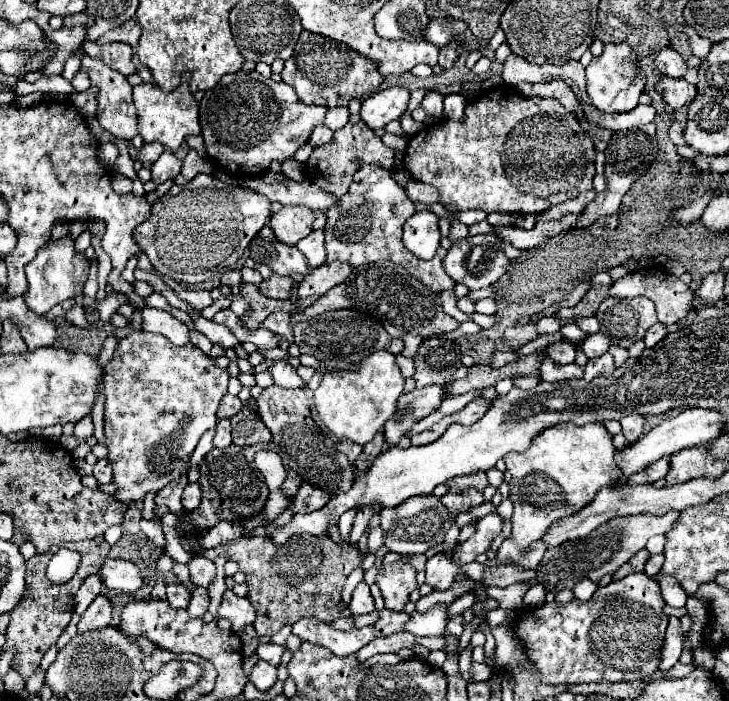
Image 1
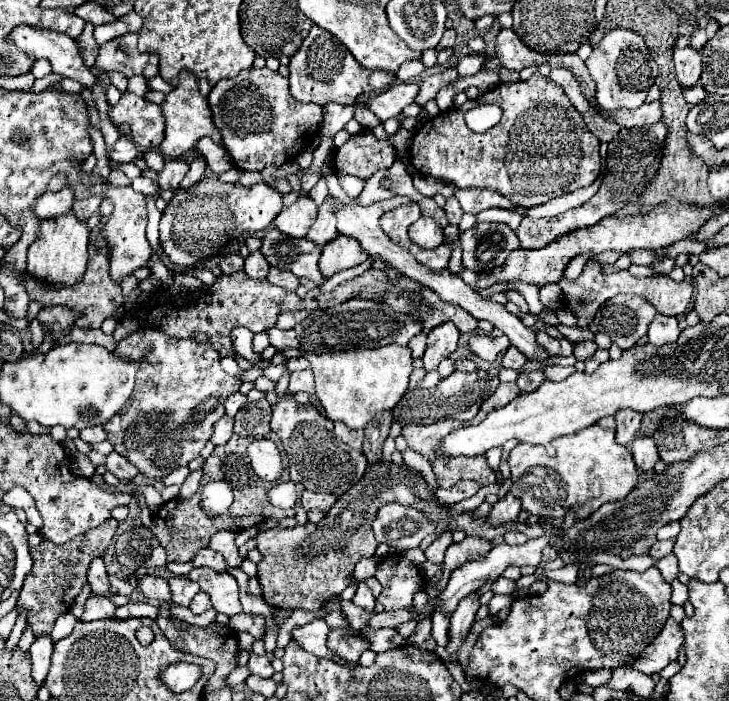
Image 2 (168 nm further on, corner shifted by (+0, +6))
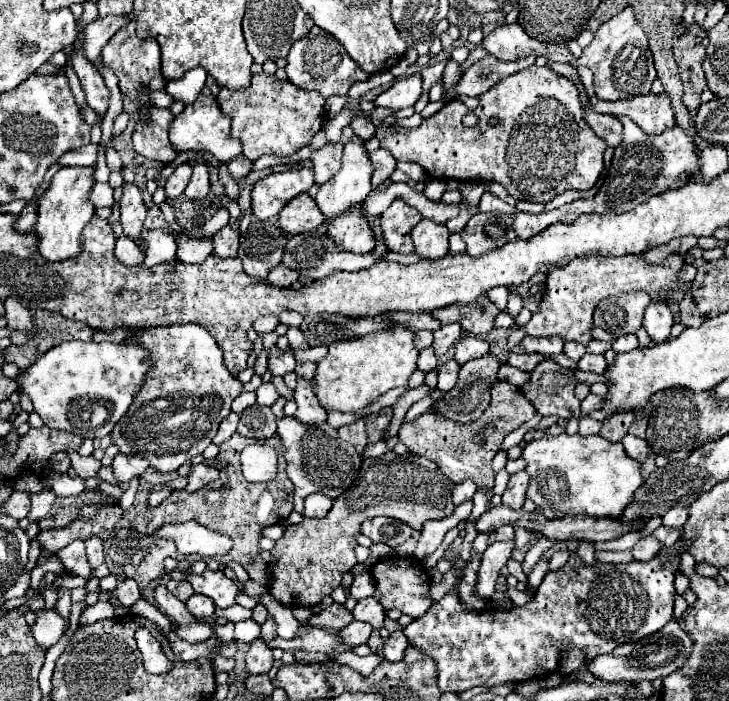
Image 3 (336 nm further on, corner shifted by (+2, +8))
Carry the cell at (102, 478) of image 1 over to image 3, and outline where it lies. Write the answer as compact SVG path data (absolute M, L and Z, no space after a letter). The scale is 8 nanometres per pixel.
M116 454L114 462L114 476L118 482L130 482L136 476L142 476L142 472L148 468L148 462L142 460L140 456L126 456L126 454Z

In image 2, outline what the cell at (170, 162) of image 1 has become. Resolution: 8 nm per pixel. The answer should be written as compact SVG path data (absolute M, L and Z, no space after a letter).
M168 158L164 170L160 172L160 188L176 192L182 178L186 176L186 170L188 170L188 164L184 160L170 160Z

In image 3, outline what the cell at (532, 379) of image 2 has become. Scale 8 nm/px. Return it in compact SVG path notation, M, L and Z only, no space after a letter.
M542 360L520 390L542 416L570 420L580 416L580 412L574 412L574 388L576 380L570 368L562 368L554 360Z

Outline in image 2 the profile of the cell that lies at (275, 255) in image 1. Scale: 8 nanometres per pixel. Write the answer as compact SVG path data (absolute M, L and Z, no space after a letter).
M270 228L262 240L262 254L270 266L292 272L298 278L308 278L318 286L324 284L322 272L318 270L322 248L308 238L290 238Z

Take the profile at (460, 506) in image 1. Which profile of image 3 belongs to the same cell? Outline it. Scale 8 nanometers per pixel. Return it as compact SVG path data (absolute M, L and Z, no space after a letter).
M462 480L462 482L456 484L454 490L452 490L452 502L458 506L458 504L462 504L462 502L466 502L466 500L472 500L476 488L478 488L478 486L476 486L472 480Z

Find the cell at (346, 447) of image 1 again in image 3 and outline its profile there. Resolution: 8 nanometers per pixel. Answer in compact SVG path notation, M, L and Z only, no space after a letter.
M362 418L356 420L354 424L342 426L338 430L338 434L340 434L342 440L350 442L356 448L356 452L362 452L366 448L366 444L368 444L368 440L366 440L366 428L364 428L364 420Z

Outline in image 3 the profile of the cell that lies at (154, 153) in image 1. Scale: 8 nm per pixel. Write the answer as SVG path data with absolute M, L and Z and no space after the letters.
M90 143L76 150L67 152L64 156L58 159L58 164L61 166L83 166L88 167L96 163L97 160L97 145Z

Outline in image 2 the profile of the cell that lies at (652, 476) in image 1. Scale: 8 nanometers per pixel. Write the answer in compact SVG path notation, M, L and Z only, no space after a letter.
M636 438L632 442L632 456L634 456L636 468L642 472L650 472L654 468L654 464L660 460L652 438Z

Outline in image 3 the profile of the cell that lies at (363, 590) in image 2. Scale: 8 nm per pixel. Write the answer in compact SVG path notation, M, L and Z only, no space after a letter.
M362 598L358 600L356 608L354 608L354 618L362 620L362 622L370 622L376 630L382 628L382 620L384 620L384 608L374 600L374 598Z

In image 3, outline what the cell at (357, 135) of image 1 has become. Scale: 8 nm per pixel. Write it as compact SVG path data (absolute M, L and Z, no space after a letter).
M378 148L374 152L368 152L368 158L374 166L374 174L372 174L372 186L376 184L382 184L384 180L388 180L388 176L394 172L396 168L396 158L384 150L384 148Z

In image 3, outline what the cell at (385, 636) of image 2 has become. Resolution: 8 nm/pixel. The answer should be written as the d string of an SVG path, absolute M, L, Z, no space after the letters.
M401 630L396 631L391 633L389 638L384 641L384 649L382 653L385 658L394 662L394 660L403 658L406 646L408 646L406 636Z

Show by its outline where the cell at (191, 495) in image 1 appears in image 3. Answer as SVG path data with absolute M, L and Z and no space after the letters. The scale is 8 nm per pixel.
M196 464L190 468L188 474L188 484L186 484L186 492L196 492L198 488L206 488L212 480L218 478L218 470L206 464Z

